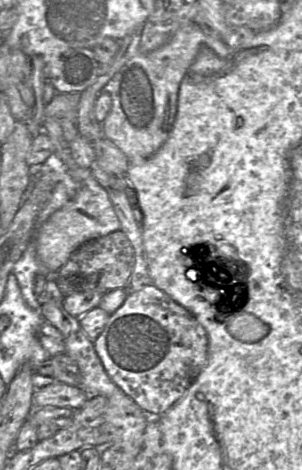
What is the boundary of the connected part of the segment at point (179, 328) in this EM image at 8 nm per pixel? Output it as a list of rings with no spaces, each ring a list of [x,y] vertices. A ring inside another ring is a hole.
[[[153,284],[140,290],[128,290],[124,303],[110,314],[104,330],[93,343],[112,382],[150,417],[161,416],[183,397],[203,370],[208,357],[208,336],[201,323]]]

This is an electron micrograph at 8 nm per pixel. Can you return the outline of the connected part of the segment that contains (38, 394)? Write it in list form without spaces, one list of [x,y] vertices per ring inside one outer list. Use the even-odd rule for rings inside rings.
[[[54,383],[35,389],[32,400],[34,409],[59,407],[77,410],[84,405],[88,397],[78,386]]]

